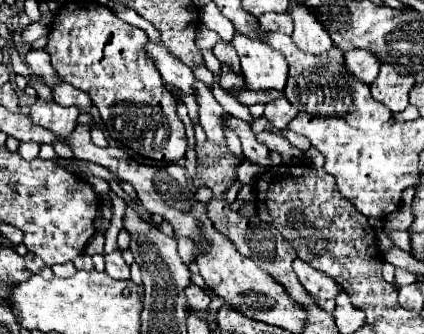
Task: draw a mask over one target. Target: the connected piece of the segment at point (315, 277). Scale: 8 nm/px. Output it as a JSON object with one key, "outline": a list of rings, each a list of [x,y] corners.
{"outline":[[[296,259],[294,261],[294,273],[298,275],[300,283],[304,285],[304,289],[318,301],[324,299],[334,299],[338,289],[336,289],[336,281],[320,271],[316,271],[314,267],[310,267],[306,261]]]}

